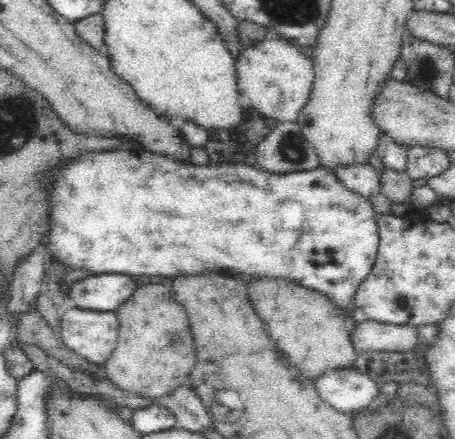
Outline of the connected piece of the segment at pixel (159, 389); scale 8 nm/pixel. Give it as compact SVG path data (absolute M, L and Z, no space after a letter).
M162 284L141 286L115 310L120 324L118 342L110 358L102 364L106 380L113 386L136 394L137 398L148 398L149 402L170 396L189 383L196 364L197 354L188 317L172 292L172 288Z

